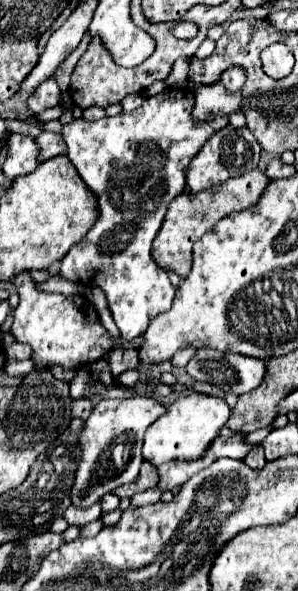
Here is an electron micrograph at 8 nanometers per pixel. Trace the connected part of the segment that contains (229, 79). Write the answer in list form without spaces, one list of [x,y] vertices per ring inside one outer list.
[[[234,67],[234,69],[228,69],[222,79],[220,79],[226,89],[242,89],[244,85],[244,71],[240,71],[240,67]]]

